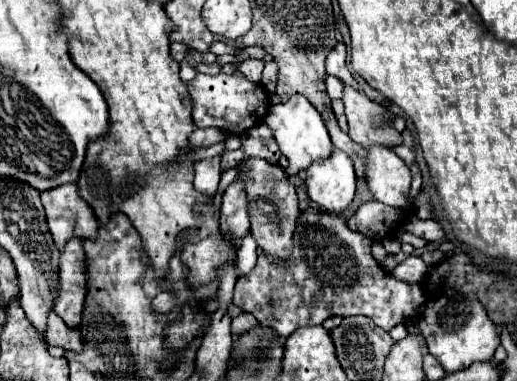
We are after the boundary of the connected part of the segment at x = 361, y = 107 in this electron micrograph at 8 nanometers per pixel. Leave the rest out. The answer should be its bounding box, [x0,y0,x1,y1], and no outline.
[342,85,400,147]

